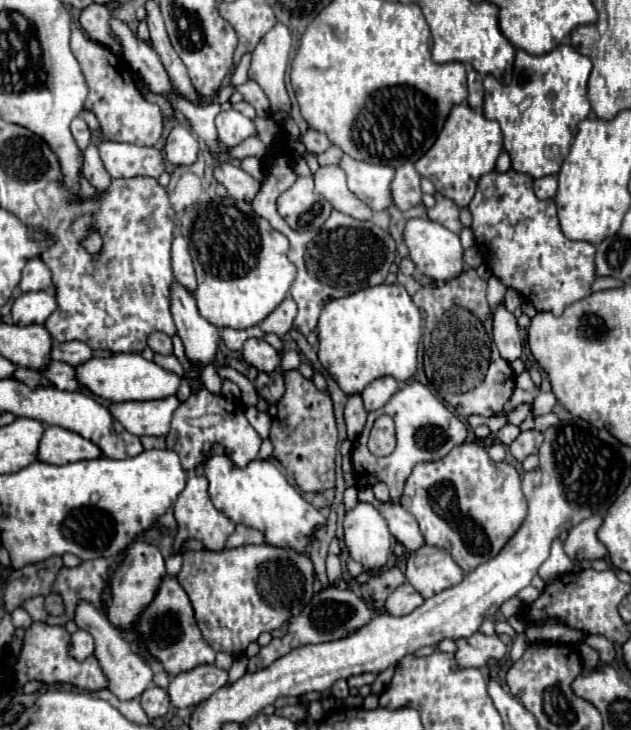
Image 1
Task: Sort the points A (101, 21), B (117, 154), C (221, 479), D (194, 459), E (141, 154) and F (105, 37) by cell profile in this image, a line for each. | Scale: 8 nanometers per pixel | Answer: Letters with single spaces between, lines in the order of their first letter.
A F
B E
C
D

